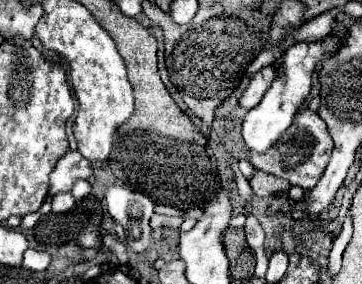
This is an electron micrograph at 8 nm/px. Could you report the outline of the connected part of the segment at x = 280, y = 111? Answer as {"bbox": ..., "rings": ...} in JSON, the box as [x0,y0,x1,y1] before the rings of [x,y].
{"bbox":[242,35,342,153],"rings":[[[328,35],[322,41],[314,41],[314,43],[294,43],[292,47],[288,47],[284,51],[284,75],[276,77],[270,91],[264,95],[264,99],[260,101],[260,105],[256,105],[254,109],[250,109],[244,117],[242,123],[242,139],[244,139],[244,149],[248,153],[266,153],[268,149],[272,149],[280,137],[286,133],[286,129],[292,125],[294,121],[294,113],[298,109],[298,105],[306,99],[310,85],[312,85],[312,73],[316,71],[316,67],[322,63],[322,59],[326,55],[332,55],[340,49],[342,39],[338,35]]]}

